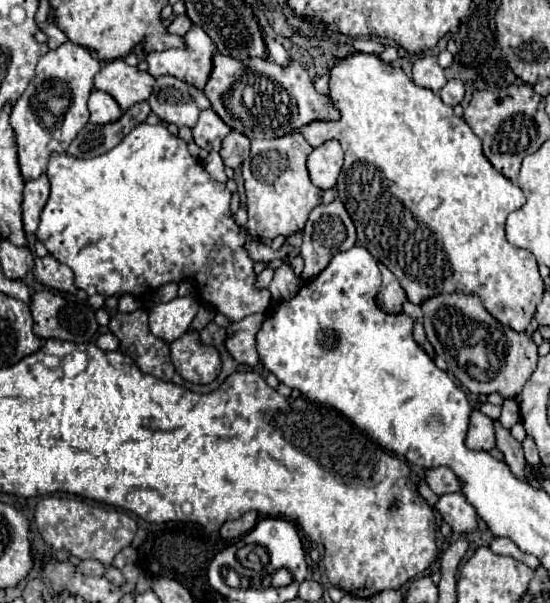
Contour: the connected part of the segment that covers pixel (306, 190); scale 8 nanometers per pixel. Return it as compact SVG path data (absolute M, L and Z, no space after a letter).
M298 131L276 139L252 139L252 153L242 163L242 173L246 185L248 231L254 237L290 237L304 229L310 211L322 203L322 191L312 185L306 169L310 151L312 147Z

